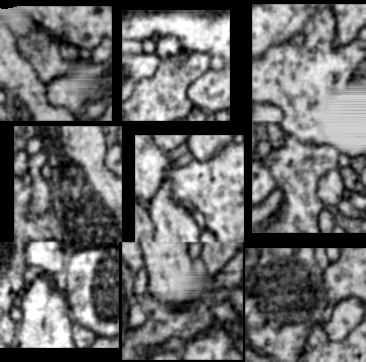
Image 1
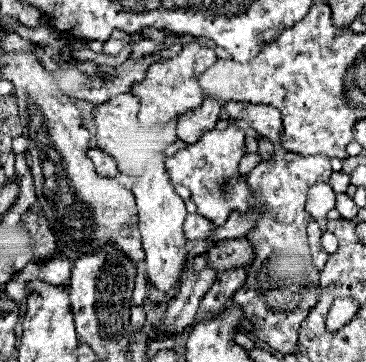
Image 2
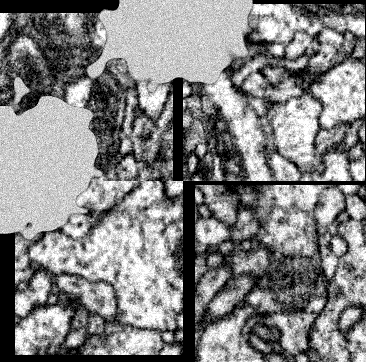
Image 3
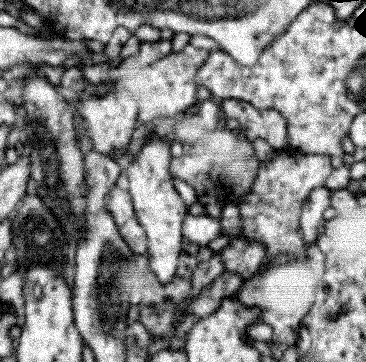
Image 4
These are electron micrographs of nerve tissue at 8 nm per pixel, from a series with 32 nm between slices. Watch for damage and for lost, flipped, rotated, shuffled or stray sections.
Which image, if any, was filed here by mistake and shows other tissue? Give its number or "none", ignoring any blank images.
none

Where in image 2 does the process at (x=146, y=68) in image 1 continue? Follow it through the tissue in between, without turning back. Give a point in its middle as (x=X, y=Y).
(x=109, y=81)

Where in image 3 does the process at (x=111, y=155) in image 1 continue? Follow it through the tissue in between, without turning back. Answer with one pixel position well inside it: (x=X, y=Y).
(x=287, y=172)

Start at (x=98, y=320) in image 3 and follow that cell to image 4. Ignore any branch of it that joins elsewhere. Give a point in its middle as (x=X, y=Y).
(x=263, y=150)

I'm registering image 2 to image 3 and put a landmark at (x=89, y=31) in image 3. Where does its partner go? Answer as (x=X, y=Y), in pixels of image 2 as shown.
(x=99, y=200)

